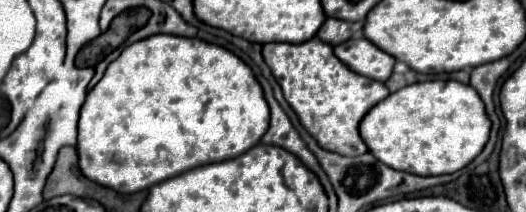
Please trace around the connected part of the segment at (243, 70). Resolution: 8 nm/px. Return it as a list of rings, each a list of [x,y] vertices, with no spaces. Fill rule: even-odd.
[[[149,36],[127,46],[87,94],[79,118],[79,168],[101,186],[135,194],[195,166],[235,158],[253,148],[269,126],[269,106],[251,68],[233,52],[181,36]]]

